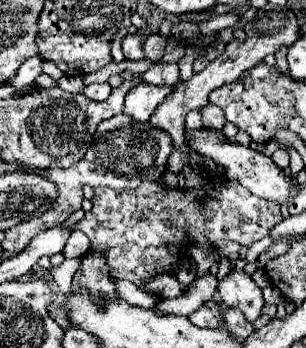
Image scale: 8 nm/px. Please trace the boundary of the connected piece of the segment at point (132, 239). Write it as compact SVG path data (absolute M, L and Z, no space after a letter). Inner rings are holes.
M206 177L204 183L198 185L196 189L180 189L180 191L168 189L162 181L146 181L136 189L120 189L120 191L110 187L96 187L92 203L94 207L86 211L84 219L78 221L72 229L86 233L92 241L94 251L106 251L106 259L114 279L130 279L138 287L146 285L146 281L156 273L174 271L174 267L190 247L210 249L220 239L232 239L242 247L250 247L258 239L266 237L272 225L282 221L279 203L264 201L246 191L236 181L224 177ZM164 243L172 243L176 249L168 251Z

